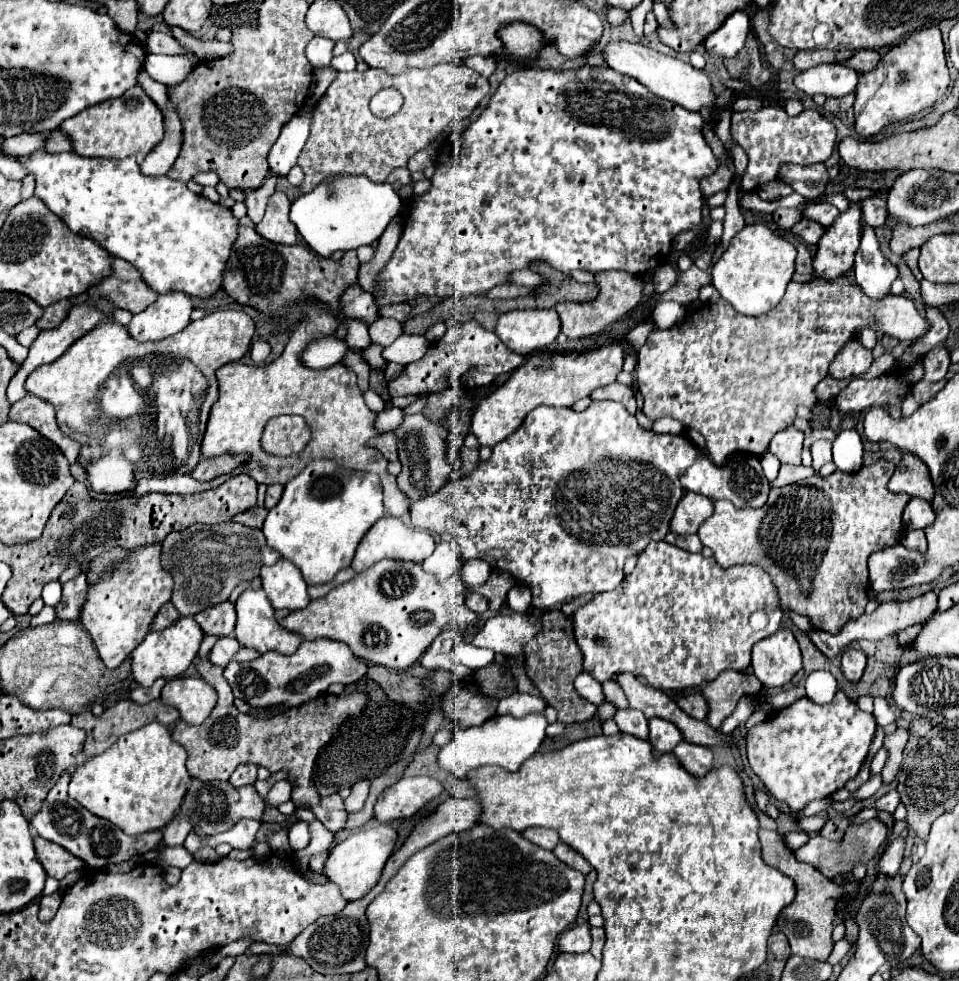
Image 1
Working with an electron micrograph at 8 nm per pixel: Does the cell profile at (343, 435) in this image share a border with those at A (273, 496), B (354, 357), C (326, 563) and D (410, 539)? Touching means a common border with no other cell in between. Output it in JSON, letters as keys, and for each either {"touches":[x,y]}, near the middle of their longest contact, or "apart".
{"A":{"touches":[277,483]},"B":{"touches":[354,373]},"C":{"touches":[347,468]},"D":{"touches":[393,515]}}

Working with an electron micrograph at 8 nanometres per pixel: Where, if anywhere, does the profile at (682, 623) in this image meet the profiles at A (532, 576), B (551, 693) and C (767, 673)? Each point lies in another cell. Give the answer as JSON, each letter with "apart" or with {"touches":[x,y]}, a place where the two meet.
{"A":{"touches":[612,588]},"B":{"touches":[575,639]},"C":{"touches":[760,640]}}

